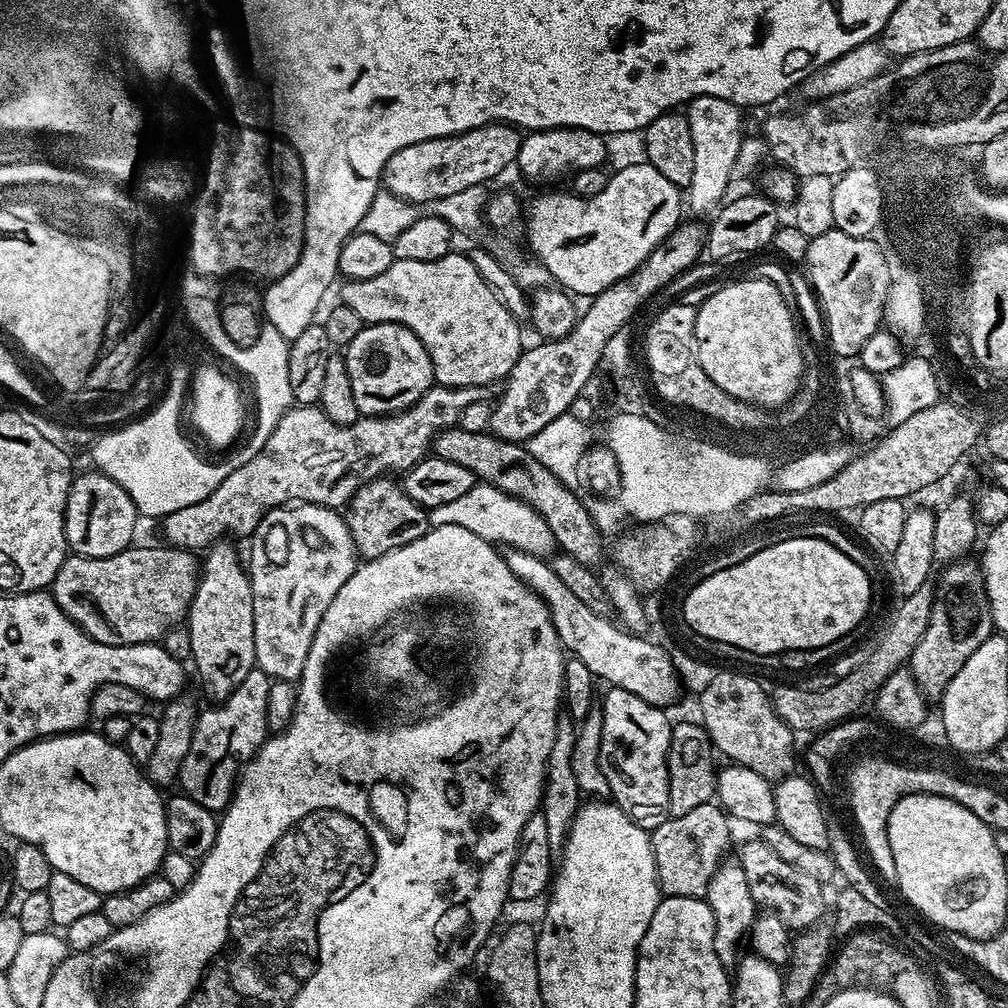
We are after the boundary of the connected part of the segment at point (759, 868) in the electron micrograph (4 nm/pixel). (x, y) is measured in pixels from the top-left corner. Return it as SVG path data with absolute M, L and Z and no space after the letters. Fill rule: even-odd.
M759 838L748 840L740 848L738 859L742 870L746 870L746 886L761 909L776 915L789 930L803 930L817 923L824 912L825 889L814 878L802 874L790 862L782 862L766 842Z

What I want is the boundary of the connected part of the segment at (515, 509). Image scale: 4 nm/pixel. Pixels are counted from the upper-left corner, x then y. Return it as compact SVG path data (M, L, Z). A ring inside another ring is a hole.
M478 482L453 502L429 509L427 513L431 527L463 526L494 546L516 548L545 558L556 548L553 532L546 525L545 519L531 505L487 483Z

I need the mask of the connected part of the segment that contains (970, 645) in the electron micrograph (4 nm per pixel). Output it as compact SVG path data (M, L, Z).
M970 559L949 563L943 569L945 572L939 574L929 625L912 654L910 671L928 698L943 696L950 678L966 666L966 658L970 658L970 654L974 654L974 650L978 650L978 646L982 646L982 642L994 632L984 574L979 563Z

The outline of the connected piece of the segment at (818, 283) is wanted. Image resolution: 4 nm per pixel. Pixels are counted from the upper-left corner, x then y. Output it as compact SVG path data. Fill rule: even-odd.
M832 227L826 234L809 239L806 258L802 261L824 311L828 344L840 356L859 357L866 342L882 328L888 291L894 287L894 268L888 265L889 253L884 253L874 241L851 237Z

